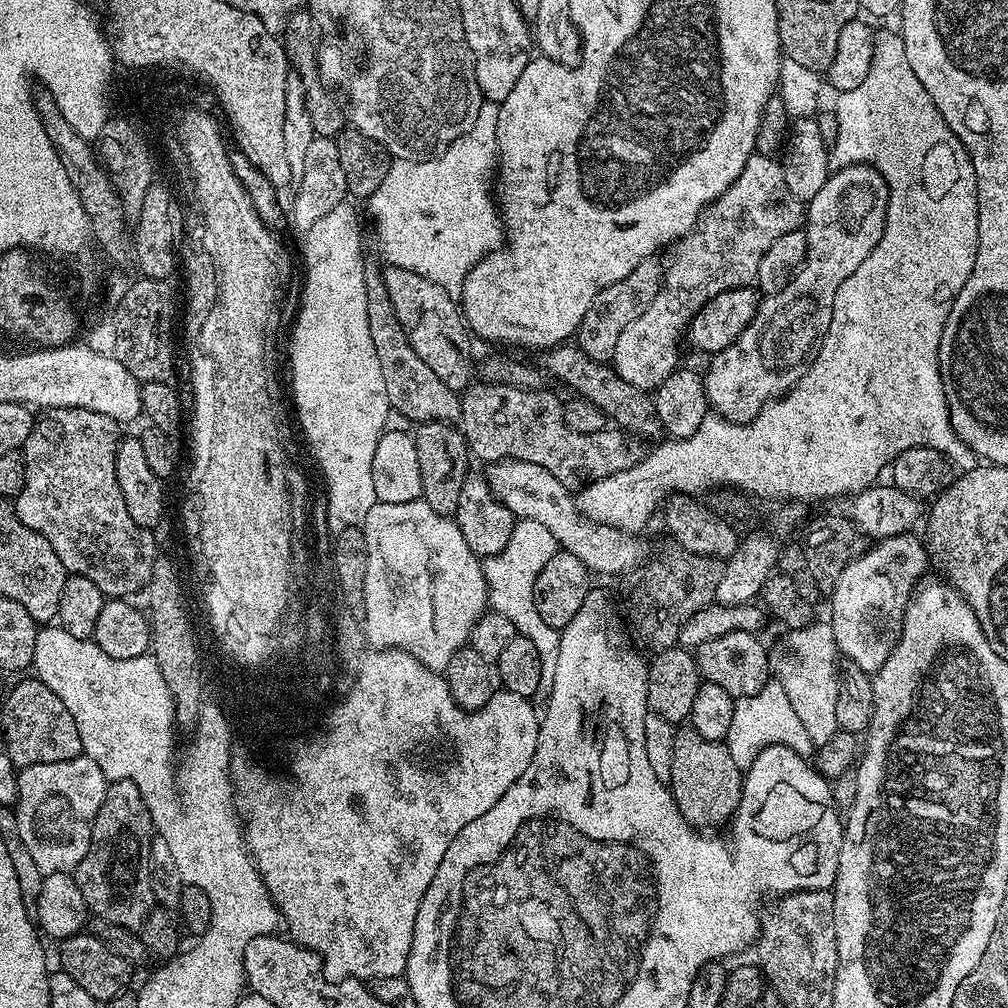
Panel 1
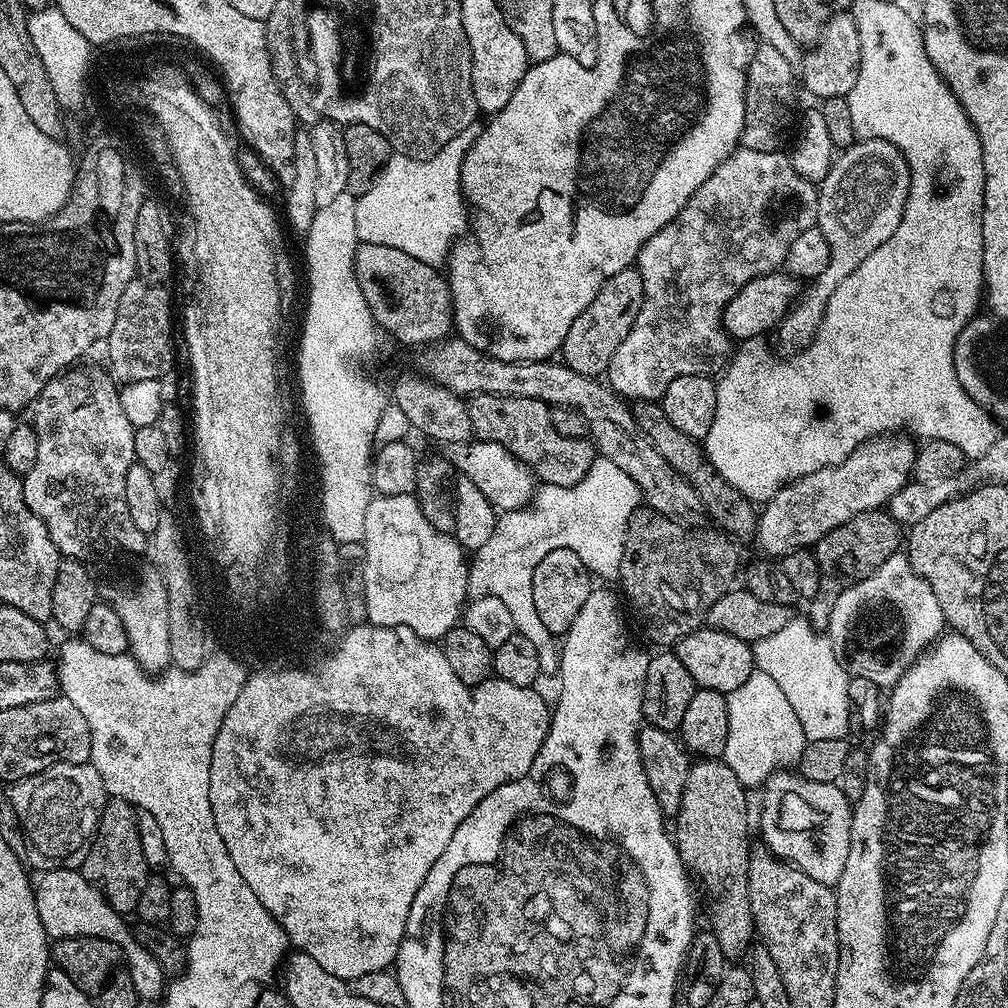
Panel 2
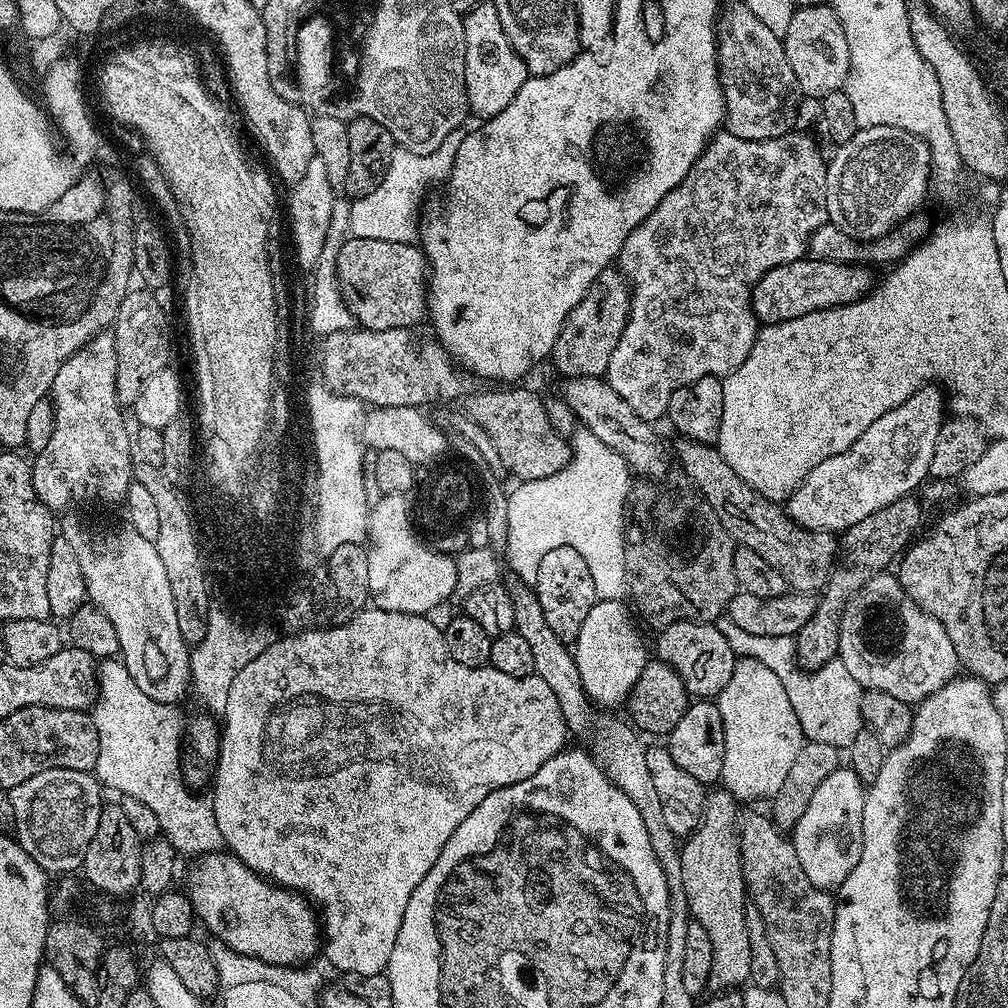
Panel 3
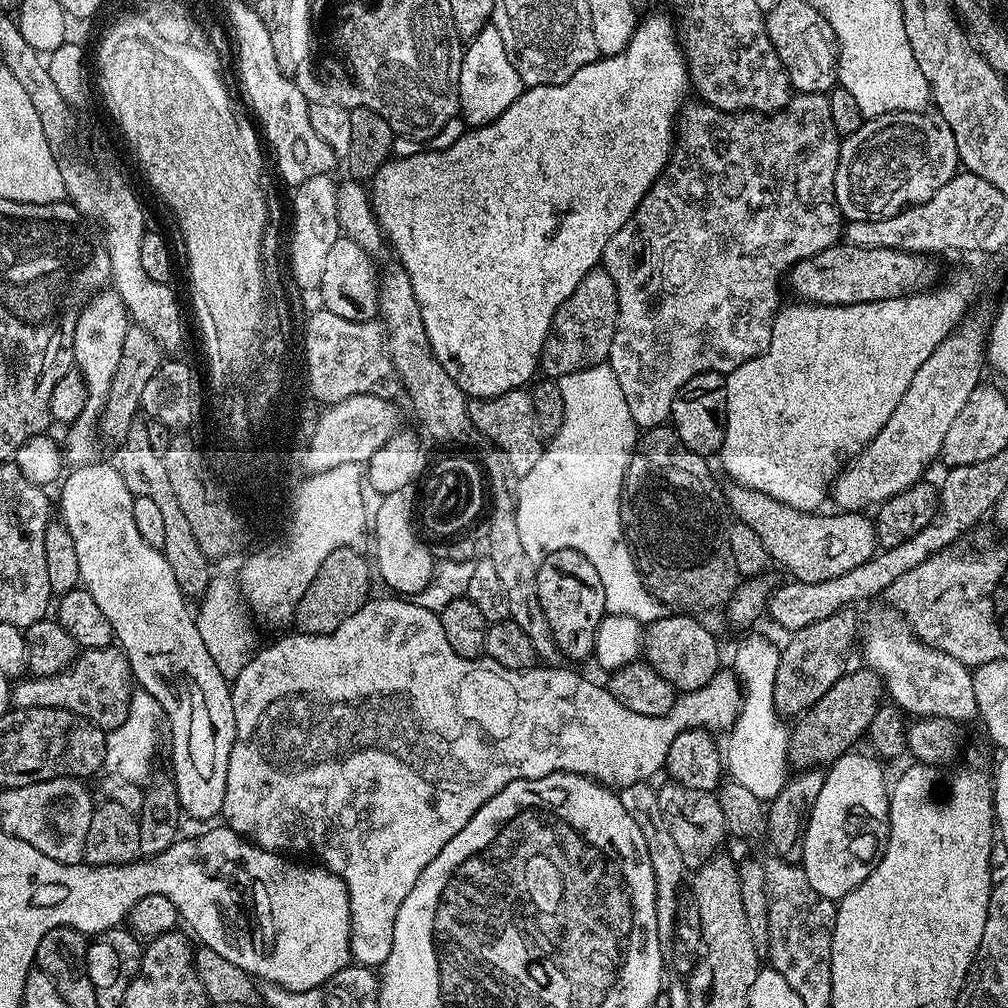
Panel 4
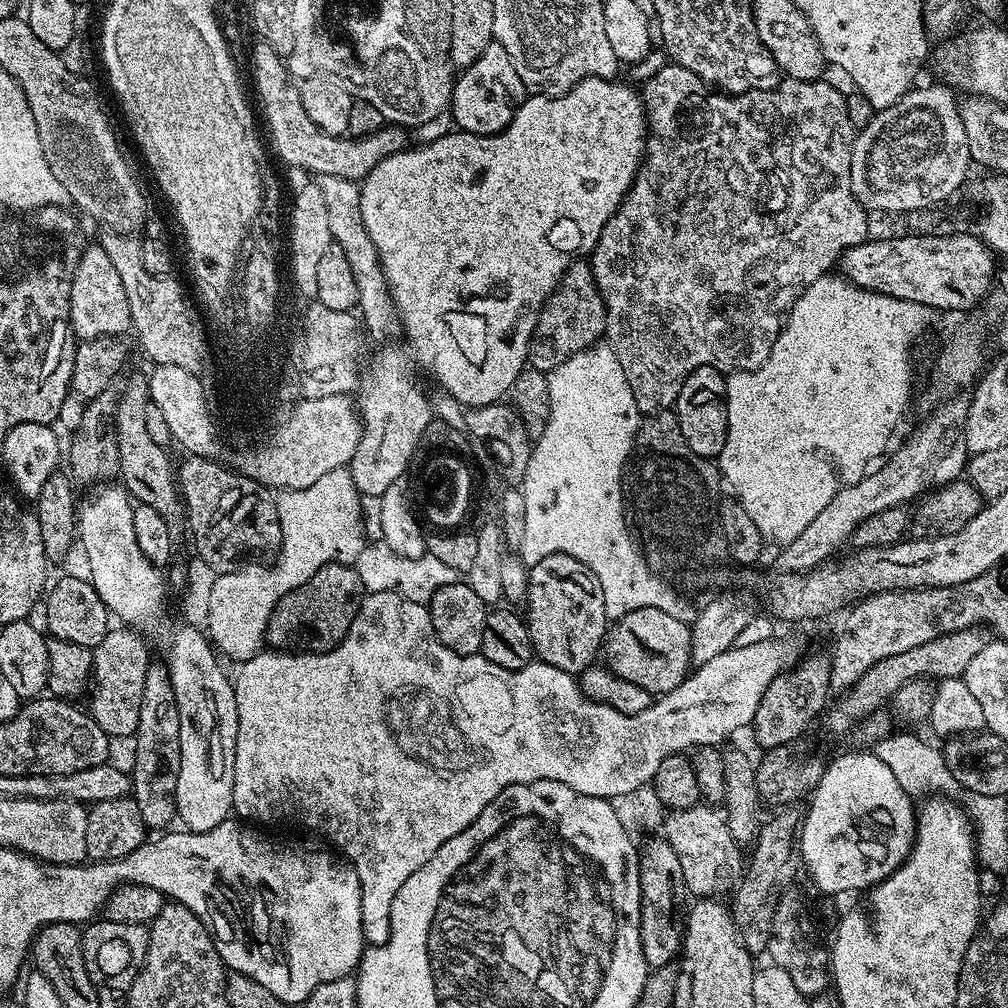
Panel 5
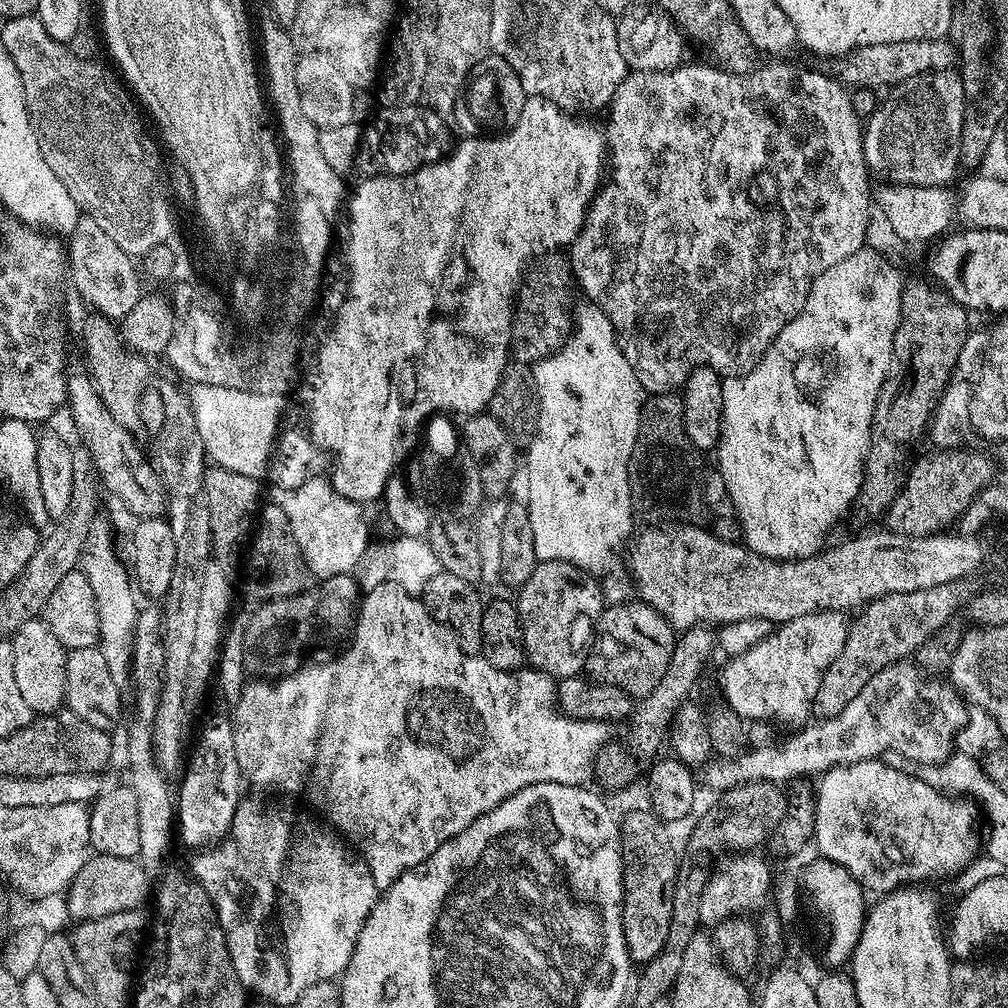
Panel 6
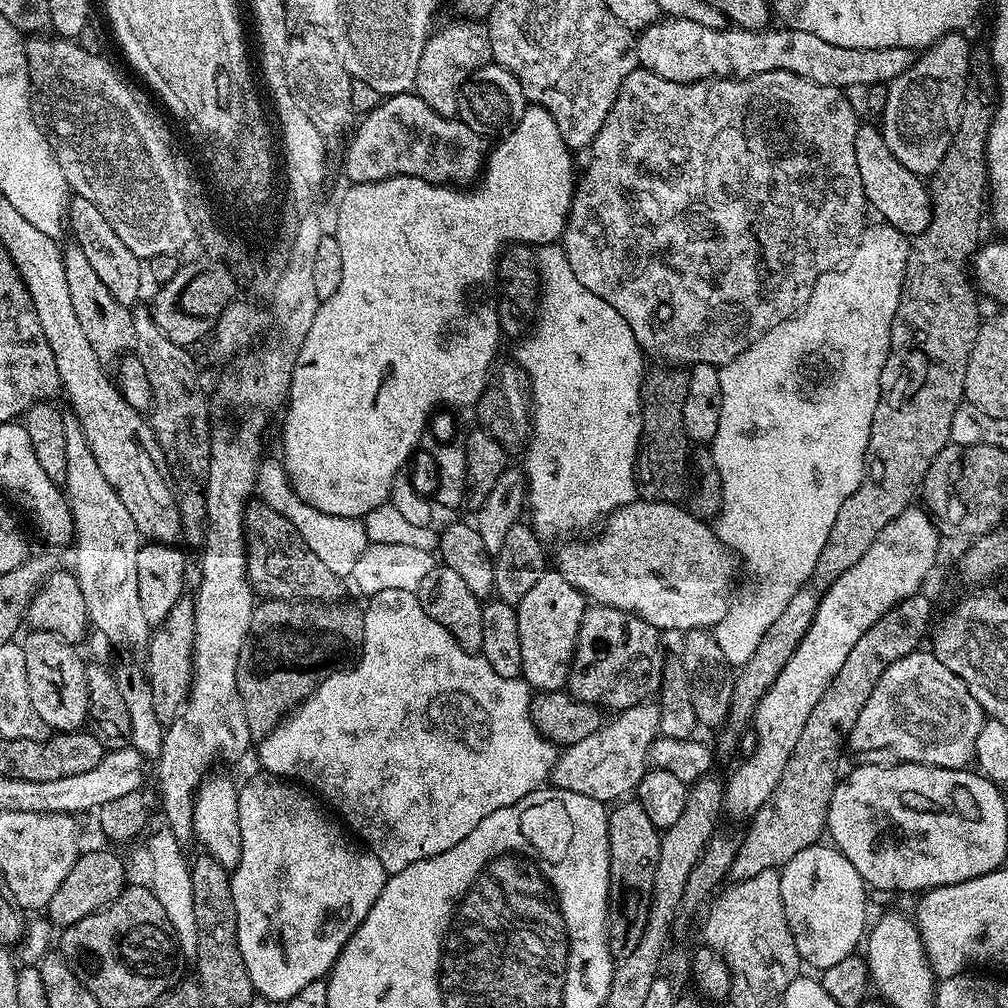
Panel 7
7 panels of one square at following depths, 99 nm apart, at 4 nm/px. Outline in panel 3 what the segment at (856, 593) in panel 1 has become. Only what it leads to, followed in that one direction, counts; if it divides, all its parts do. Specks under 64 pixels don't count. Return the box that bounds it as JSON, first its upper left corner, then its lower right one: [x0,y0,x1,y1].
[838,574,962,706]

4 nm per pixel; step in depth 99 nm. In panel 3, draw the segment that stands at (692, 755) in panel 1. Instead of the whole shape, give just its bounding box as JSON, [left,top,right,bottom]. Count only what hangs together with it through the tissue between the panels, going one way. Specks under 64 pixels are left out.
[680,790,750,993]

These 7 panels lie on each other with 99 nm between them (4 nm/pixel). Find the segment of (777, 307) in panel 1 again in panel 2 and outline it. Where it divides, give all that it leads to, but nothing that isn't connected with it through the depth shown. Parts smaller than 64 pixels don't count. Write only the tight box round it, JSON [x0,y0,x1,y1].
[774,138,908,350]

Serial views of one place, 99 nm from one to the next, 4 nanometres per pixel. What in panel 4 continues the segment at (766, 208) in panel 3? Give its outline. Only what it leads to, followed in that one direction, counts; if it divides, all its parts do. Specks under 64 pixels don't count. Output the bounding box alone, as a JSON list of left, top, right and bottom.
[602,92,842,430]

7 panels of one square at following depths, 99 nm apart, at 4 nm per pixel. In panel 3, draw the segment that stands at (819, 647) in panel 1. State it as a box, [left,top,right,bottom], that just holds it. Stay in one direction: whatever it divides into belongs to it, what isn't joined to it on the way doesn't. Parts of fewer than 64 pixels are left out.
[716,614,864,750]

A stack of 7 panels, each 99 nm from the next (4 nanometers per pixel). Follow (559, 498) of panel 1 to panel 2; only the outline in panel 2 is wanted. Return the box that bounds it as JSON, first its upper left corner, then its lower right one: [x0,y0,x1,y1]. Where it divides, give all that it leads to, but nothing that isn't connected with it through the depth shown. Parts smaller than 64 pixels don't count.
[440,439,536,511]

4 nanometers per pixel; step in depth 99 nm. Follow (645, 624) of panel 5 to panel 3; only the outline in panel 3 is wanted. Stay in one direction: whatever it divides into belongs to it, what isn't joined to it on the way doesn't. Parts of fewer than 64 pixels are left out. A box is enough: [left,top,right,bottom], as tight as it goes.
[654,620,738,698]

